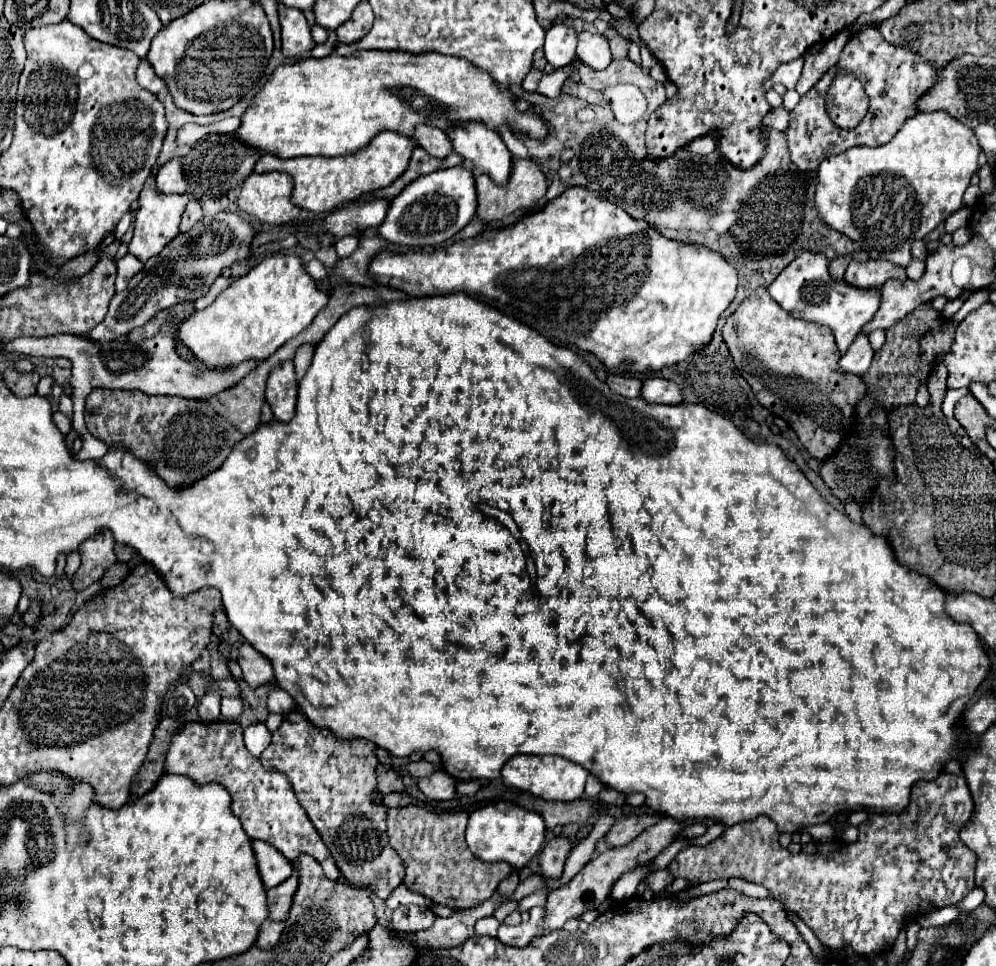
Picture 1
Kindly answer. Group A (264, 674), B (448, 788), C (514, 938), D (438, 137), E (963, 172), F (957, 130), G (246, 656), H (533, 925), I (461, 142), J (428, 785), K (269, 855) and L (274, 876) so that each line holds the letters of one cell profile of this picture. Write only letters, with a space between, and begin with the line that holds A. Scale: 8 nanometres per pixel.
A G
B J
C H
D
E F
I
K L

